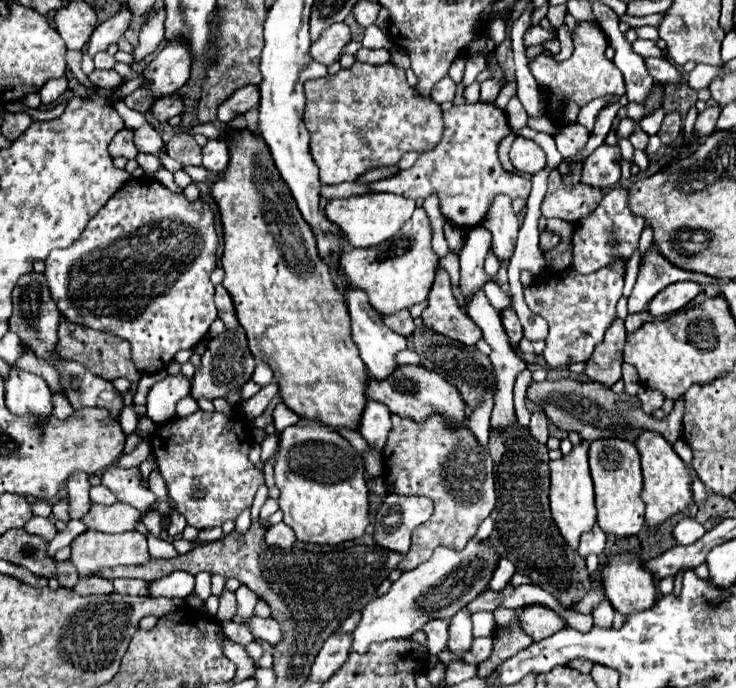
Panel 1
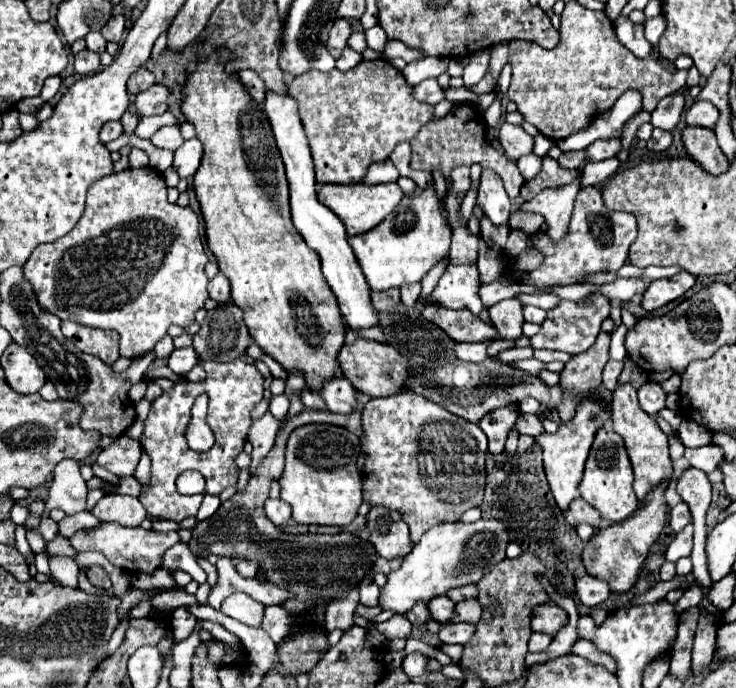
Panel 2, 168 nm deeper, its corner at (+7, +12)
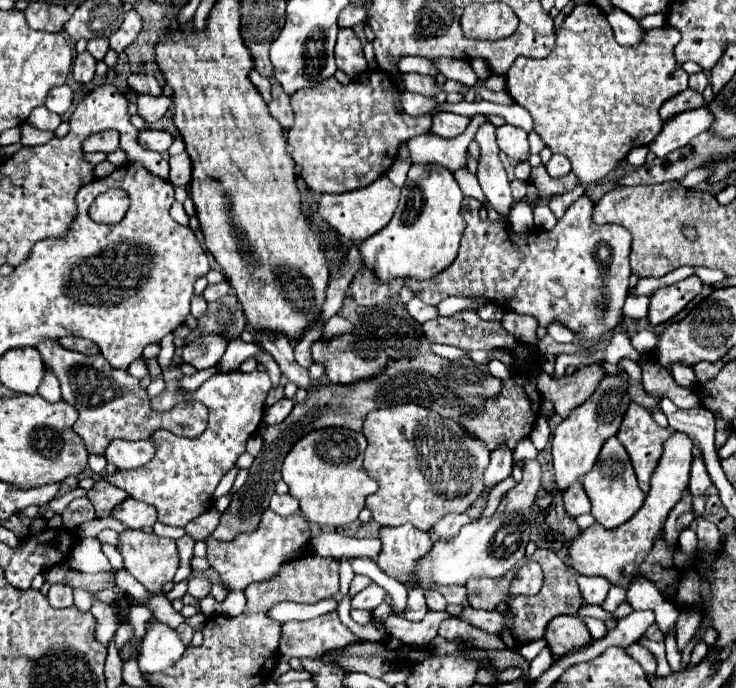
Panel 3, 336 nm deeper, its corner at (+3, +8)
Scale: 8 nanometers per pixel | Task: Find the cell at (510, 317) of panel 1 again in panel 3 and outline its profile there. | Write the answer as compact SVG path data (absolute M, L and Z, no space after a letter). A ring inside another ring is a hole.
M504 312L502 318L502 326L520 342L530 344L536 338L536 330L538 330L538 320L530 314L514 314L514 312Z

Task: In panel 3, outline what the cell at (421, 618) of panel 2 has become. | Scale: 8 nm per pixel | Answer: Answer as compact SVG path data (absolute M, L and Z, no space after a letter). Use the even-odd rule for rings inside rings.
M408 588L408 602L404 610L406 620L422 620L426 614L426 600L422 588Z

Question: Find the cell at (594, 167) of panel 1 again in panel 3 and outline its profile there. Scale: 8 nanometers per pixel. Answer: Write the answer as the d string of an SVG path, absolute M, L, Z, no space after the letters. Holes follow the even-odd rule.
M554 154L550 158L550 162L546 164L546 170L552 178L560 178L560 176L566 176L570 172L570 162L562 154Z

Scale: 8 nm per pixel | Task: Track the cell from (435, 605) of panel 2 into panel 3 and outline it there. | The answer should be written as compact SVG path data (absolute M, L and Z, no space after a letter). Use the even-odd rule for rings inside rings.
M428 590L426 592L426 604L432 610L444 610L446 608L446 600L444 600L444 596L438 590Z

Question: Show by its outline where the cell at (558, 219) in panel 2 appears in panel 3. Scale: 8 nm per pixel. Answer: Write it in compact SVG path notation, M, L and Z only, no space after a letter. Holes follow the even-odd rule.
M588 2L574 6L574 10L566 16L564 24L556 30L558 42L546 58L534 60L518 56L514 60L512 68L506 74L506 90L516 104L524 106L532 114L534 130L540 134L544 144L554 154L562 154L570 160L572 172L580 180L580 186L574 192L550 198L550 208L554 216L562 218L566 208L580 198L578 190L586 190L590 182L594 184L602 180L626 158L632 148L648 146L660 134L662 118L658 110L668 98L688 88L688 74L682 70L682 66L676 64L674 58L674 48L680 42L680 32L668 24L662 28L646 30L644 44L636 44L632 48L620 46L614 40L604 12L596 4Z

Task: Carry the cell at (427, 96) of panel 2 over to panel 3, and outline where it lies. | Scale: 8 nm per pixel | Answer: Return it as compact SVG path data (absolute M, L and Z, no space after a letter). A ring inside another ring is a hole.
M404 92L400 102L402 102L404 112L408 112L410 116L428 114L436 106L434 98L428 98L428 96L422 96L422 94L414 94L414 92Z

